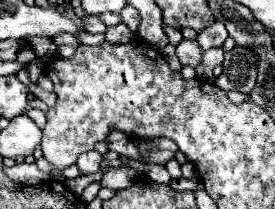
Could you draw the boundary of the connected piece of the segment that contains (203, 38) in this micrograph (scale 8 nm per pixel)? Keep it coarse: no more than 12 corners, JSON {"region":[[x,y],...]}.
{"region":[[214,22],[198,34],[204,50],[222,46],[228,32]]}

